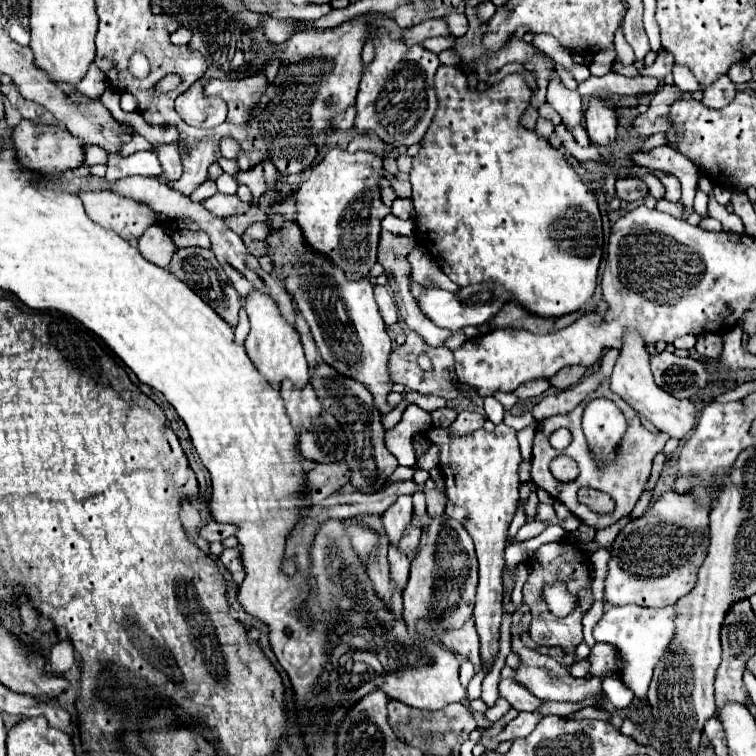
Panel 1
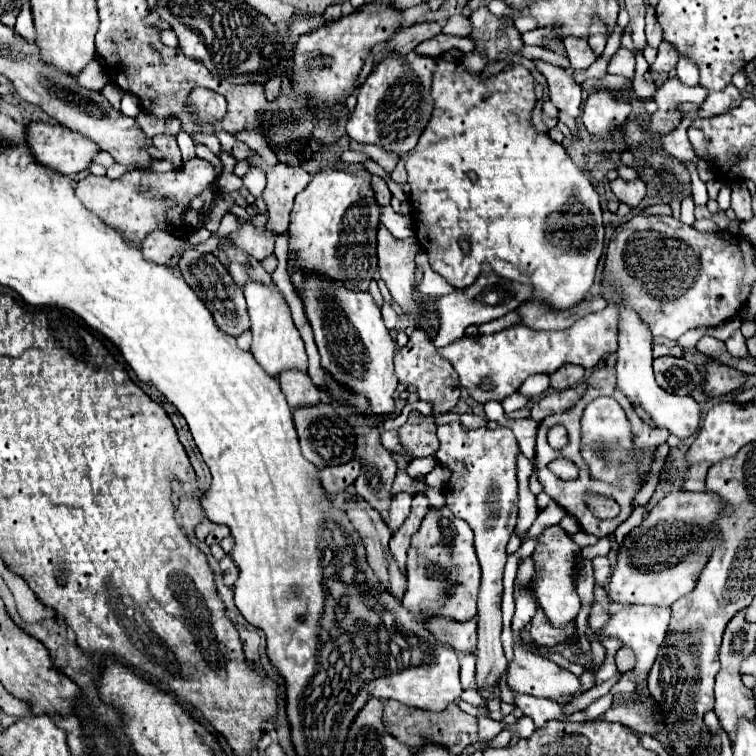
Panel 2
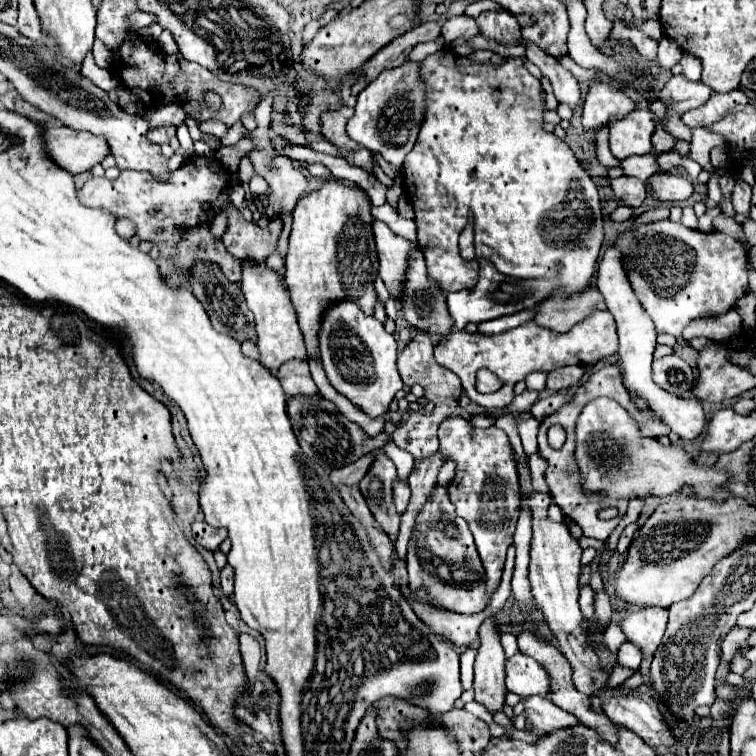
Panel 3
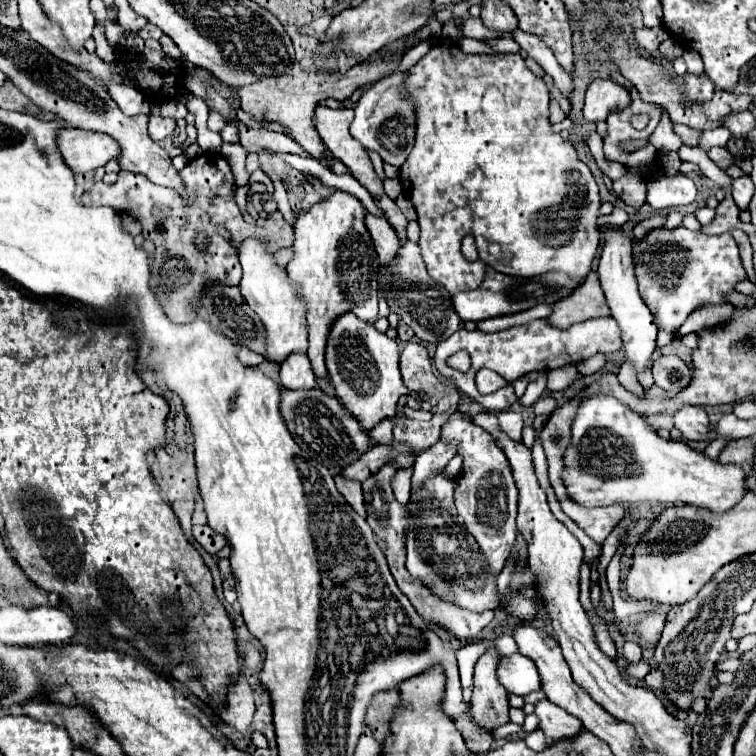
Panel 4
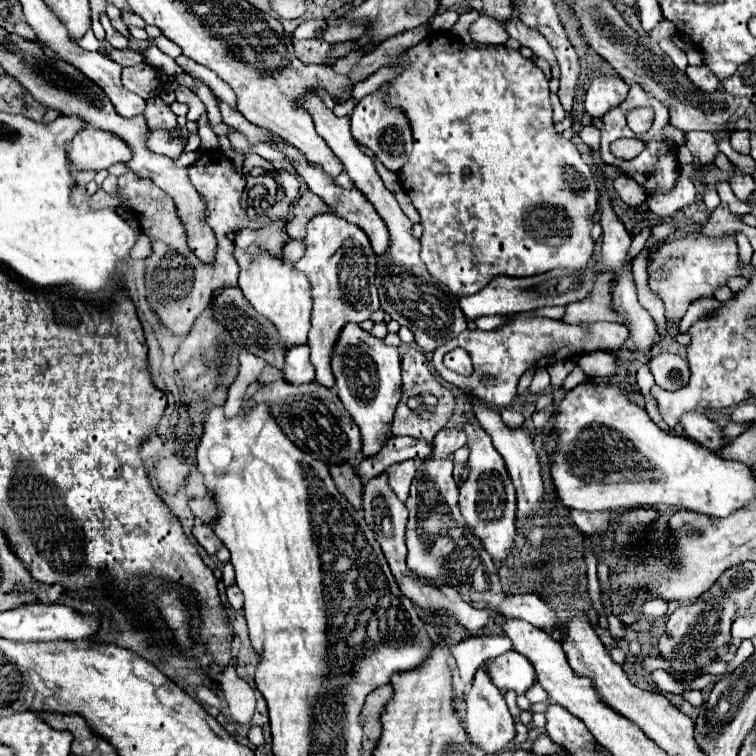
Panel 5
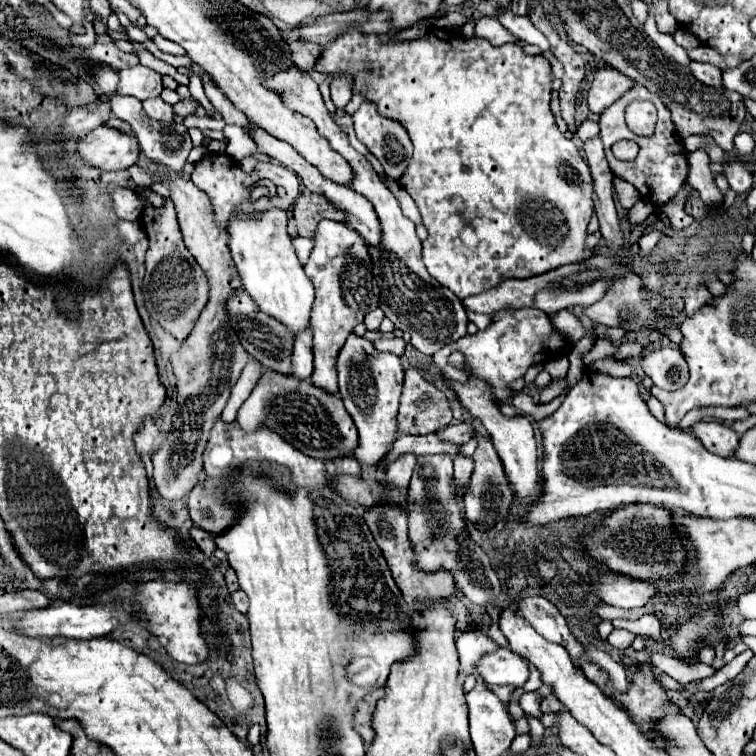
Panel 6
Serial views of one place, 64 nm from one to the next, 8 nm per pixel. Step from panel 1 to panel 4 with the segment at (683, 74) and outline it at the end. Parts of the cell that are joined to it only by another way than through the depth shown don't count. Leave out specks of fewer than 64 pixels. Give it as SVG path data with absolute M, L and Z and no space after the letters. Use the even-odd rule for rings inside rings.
M684 50L682 58L684 58L686 66L688 66L688 72L692 72L692 74L702 74L702 72L704 72L704 68L702 68L702 58L700 58L698 52L694 52L694 50Z

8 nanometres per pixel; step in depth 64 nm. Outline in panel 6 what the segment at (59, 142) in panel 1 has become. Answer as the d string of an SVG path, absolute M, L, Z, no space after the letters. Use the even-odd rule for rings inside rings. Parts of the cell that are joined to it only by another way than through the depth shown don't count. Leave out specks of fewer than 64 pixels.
M100 126L78 140L80 160L100 170L126 170L138 160L138 152L136 140L108 126Z

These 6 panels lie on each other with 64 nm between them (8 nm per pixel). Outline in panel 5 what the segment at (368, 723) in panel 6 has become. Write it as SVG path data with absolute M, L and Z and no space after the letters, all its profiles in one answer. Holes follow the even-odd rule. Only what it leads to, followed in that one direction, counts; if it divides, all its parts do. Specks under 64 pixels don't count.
M390 684L380 686L368 696L368 700L364 704L364 710L360 714L360 724L364 728L366 738L372 742L378 742L378 738L382 734L382 720L380 718L382 718L386 704L392 700L392 696L394 696L394 688Z

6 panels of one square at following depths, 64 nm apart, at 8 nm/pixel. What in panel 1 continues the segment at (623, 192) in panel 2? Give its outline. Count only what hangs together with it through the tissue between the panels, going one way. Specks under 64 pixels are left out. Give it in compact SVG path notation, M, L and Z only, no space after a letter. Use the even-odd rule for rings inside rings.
M618 178L616 180L616 196L622 200L640 200L648 194L648 186L640 178Z

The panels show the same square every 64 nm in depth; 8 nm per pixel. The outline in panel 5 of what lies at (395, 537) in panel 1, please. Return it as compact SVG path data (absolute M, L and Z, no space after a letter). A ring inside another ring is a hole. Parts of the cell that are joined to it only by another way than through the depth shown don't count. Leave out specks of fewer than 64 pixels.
M412 460L394 464L392 468L388 468L388 476L390 476L388 478L388 484L396 492L396 496L398 496L400 502L406 502L408 500L408 490L410 490L414 472L416 472L416 466L414 466Z

